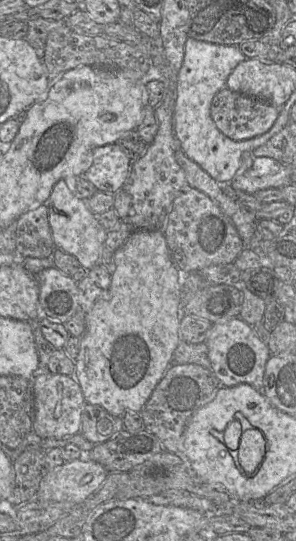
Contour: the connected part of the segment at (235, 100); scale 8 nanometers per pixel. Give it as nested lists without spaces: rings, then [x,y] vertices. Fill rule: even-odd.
[[[221,89],[211,103],[211,117],[221,133],[235,141],[255,138],[268,132],[279,108],[261,98]]]

